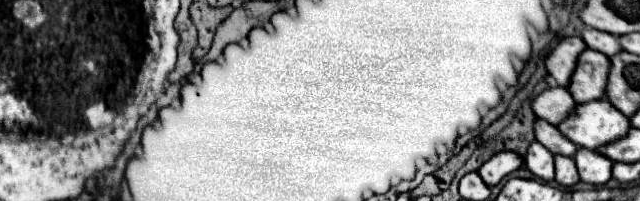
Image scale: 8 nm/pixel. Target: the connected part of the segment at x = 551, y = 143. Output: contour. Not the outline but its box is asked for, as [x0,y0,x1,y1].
[533,119,577,157]

